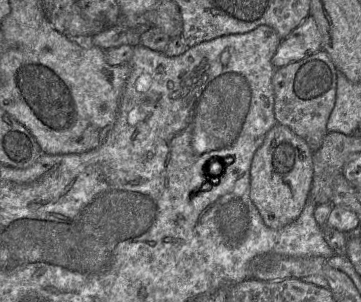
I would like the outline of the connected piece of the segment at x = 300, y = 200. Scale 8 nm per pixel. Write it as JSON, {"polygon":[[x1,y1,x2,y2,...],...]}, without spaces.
{"polygon":[[277,124,267,134,262,146,255,152,250,168,250,198,263,222,271,229,279,230,294,222,302,213,313,179,313,151,307,143,286,126]]}

